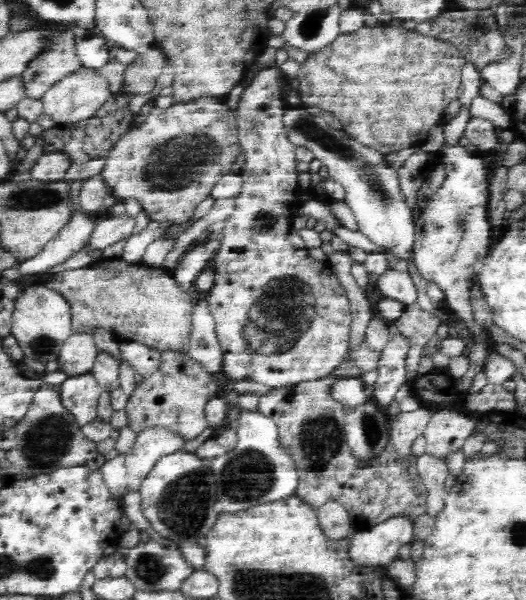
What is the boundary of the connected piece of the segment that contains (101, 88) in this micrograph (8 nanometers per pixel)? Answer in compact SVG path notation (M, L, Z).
M81 67L79 71L57 81L43 94L41 100L44 111L55 123L72 126L93 117L111 95L107 80L98 70Z

